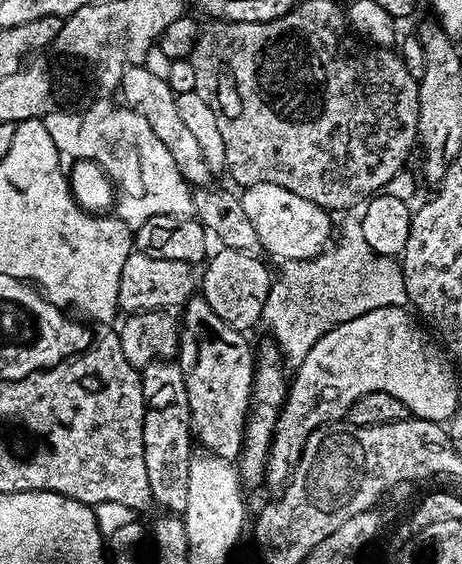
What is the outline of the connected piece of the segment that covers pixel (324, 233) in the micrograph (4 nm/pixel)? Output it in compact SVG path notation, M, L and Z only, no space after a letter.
M278 184L247 187L240 203L242 208L246 208L246 216L250 216L250 224L254 224L256 242L264 245L279 260L316 258L329 245L333 215L310 200L302 200L302 196L294 196L294 192Z

